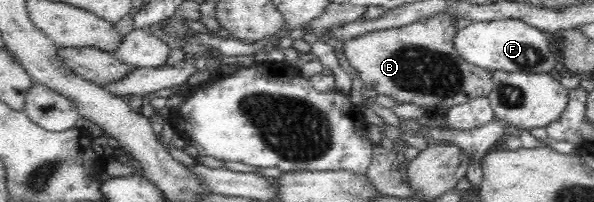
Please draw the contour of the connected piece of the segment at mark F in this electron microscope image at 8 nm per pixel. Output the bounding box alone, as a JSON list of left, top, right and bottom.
[453,20,556,73]

